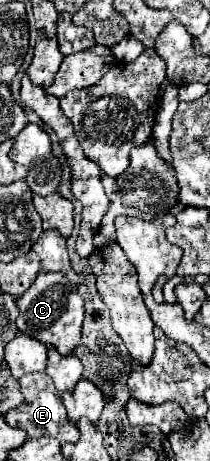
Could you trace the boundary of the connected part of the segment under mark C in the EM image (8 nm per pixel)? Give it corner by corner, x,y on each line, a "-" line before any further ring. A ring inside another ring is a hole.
39,271
35,283
17,299
19,319
17,327
23,335
39,339
47,347
55,347
59,355
71,355
81,341
81,323
83,323
83,299
77,295
77,289
61,273

